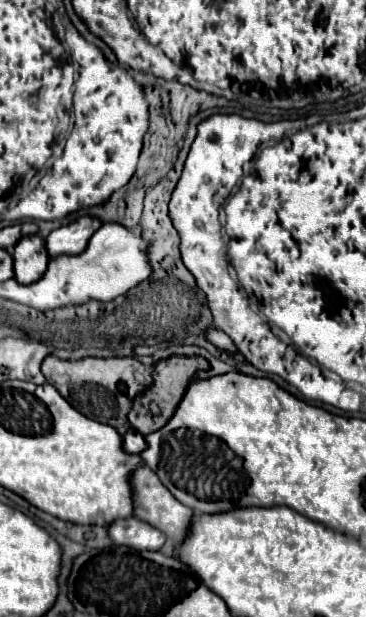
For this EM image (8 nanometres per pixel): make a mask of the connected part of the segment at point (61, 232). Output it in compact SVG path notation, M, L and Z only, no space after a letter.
M79 217L69 225L55 229L47 237L47 251L49 255L75 255L81 253L91 235L101 227L101 219L95 217Z

